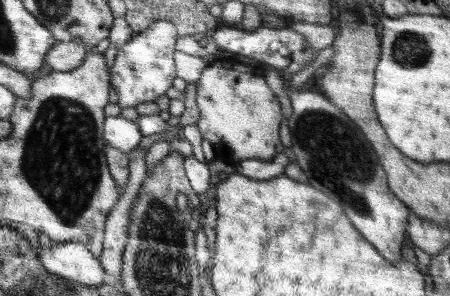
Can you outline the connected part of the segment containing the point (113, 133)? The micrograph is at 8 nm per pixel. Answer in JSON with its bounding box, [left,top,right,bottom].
[103,111,143,154]

